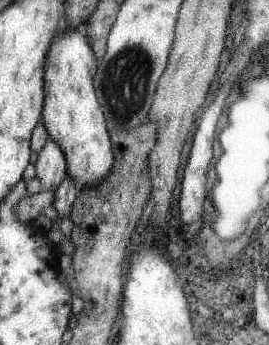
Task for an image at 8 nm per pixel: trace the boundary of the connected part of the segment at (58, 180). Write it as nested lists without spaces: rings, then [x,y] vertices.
[[[56,142],[48,144],[40,150],[35,163],[35,177],[43,186],[43,190],[54,191],[66,178],[67,166],[65,153]]]

